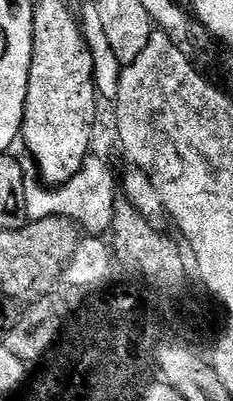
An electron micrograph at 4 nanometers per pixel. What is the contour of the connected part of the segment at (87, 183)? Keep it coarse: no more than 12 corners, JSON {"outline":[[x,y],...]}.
{"outline":[[23,158],[27,220],[71,219],[105,236],[120,197],[113,169],[87,158],[47,187]]}

